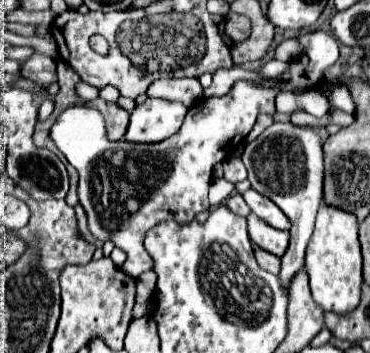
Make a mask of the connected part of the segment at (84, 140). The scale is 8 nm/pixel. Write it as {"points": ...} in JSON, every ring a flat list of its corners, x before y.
{"points":[[314,31,298,37,302,43,300,59,290,61,284,75,276,77,276,87,252,87,238,81,226,97,202,99,194,105,180,131,164,143,136,145,128,141,108,141,103,115,86,105,74,105,62,111,50,129,50,137,64,153,68,163,78,169,78,197,86,209,88,227,96,239,114,241,116,247,128,253,124,273,138,277,148,271,148,253,144,253,144,233,164,221,176,219,180,223,192,221,196,213,210,207,208,187,212,169,224,161,234,147,252,131,260,113,274,113,274,97,278,91,292,91,294,87,312,89,324,79,324,71,338,59,338,43,324,31]]}

